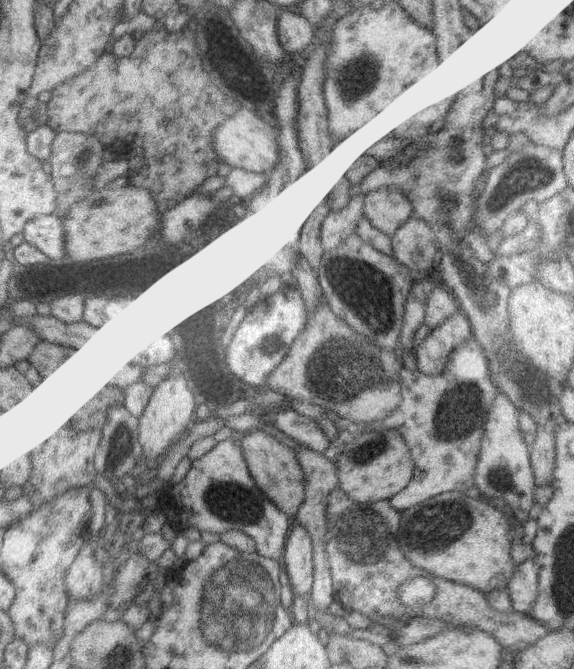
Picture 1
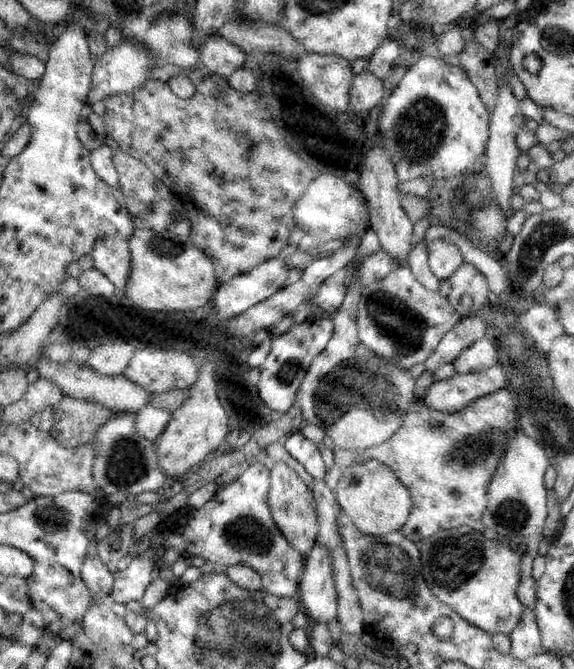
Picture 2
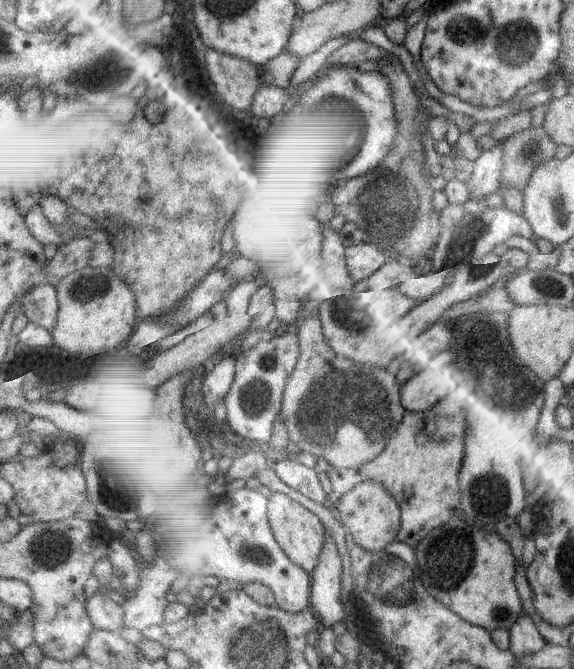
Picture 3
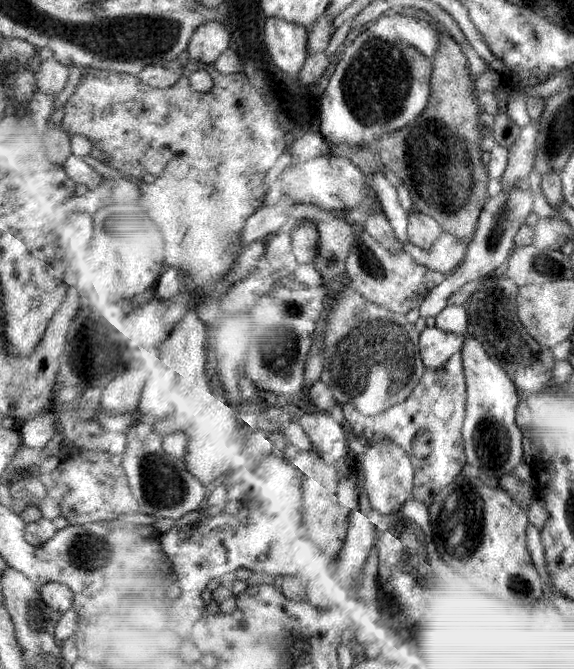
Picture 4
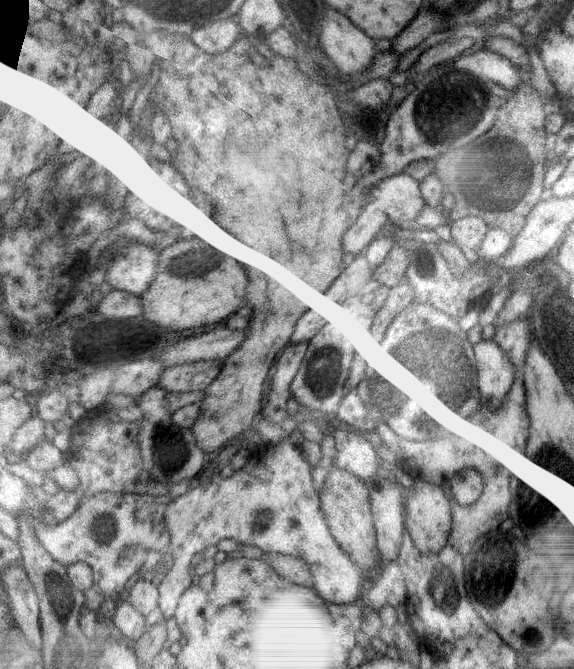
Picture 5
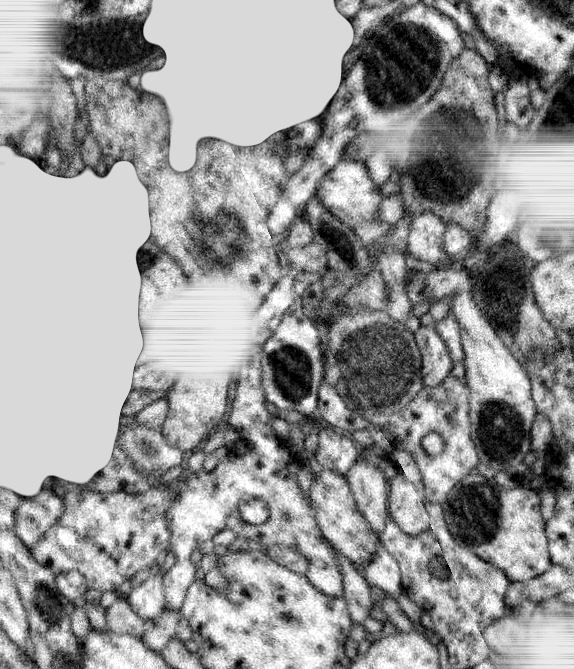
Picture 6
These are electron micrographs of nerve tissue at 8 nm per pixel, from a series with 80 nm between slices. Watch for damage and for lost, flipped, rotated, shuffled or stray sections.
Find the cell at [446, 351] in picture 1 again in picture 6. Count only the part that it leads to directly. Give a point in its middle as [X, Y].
[438, 361]

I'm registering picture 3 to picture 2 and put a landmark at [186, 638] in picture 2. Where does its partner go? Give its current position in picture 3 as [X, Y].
[211, 658]

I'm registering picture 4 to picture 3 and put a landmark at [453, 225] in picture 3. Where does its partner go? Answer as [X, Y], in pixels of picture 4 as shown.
[493, 195]

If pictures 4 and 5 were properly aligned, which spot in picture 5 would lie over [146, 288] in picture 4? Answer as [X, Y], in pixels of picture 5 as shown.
[222, 317]

